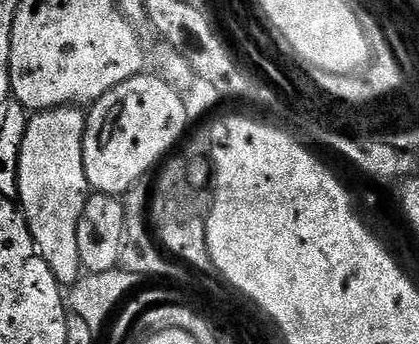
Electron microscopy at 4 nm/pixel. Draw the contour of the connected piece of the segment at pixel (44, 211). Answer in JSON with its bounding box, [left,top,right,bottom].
[17,106,91,288]

